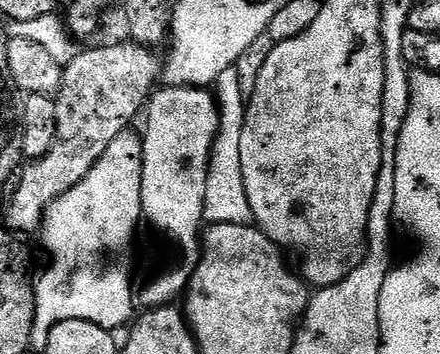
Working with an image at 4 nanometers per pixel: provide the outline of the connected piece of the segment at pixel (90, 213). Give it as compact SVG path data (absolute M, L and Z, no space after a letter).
M131 132L117 135L89 175L47 209L41 234L52 265L44 271L43 278L35 281L36 334L45 335L62 321L89 321L105 330L116 331L136 316L137 293L134 288L131 290L127 252L135 228L140 228L143 212L143 139L138 132Z

